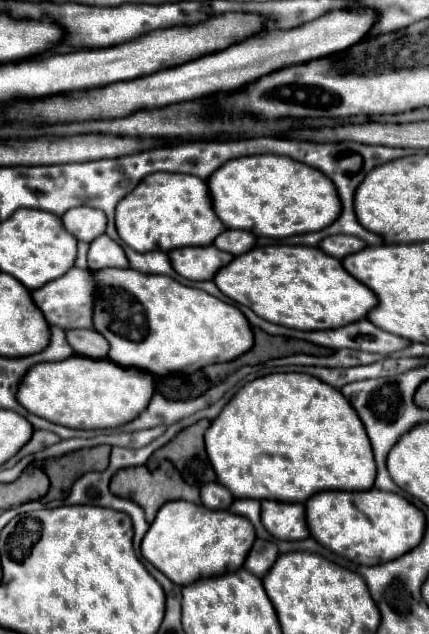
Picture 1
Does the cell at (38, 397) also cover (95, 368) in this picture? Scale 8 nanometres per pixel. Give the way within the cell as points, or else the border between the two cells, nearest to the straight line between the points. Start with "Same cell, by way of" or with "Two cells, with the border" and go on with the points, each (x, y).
Same cell, by way of (38, 392), (69, 383)

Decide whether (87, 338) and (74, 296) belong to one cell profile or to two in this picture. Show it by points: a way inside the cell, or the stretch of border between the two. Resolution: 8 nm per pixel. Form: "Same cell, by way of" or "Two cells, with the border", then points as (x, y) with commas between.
Two cells, with the border (64, 330), (69, 330), (72, 328), (93, 329)

